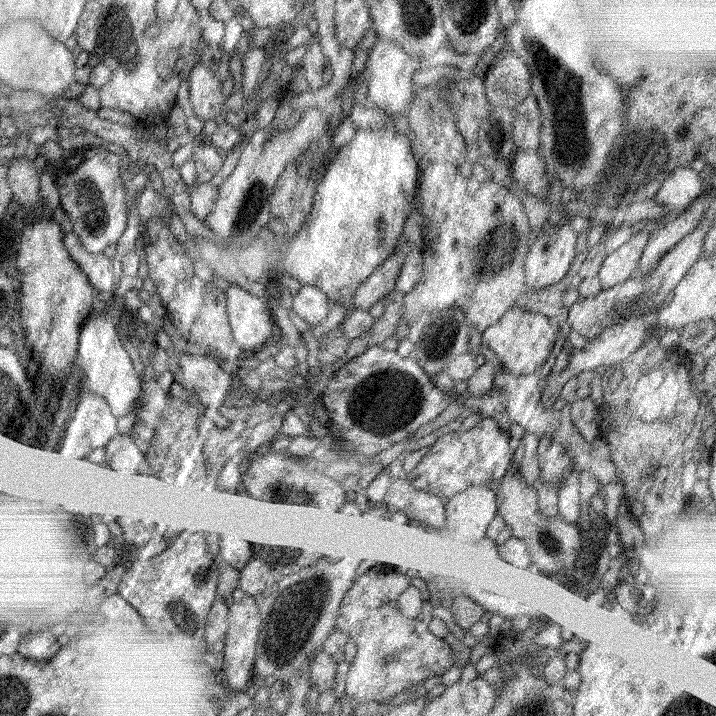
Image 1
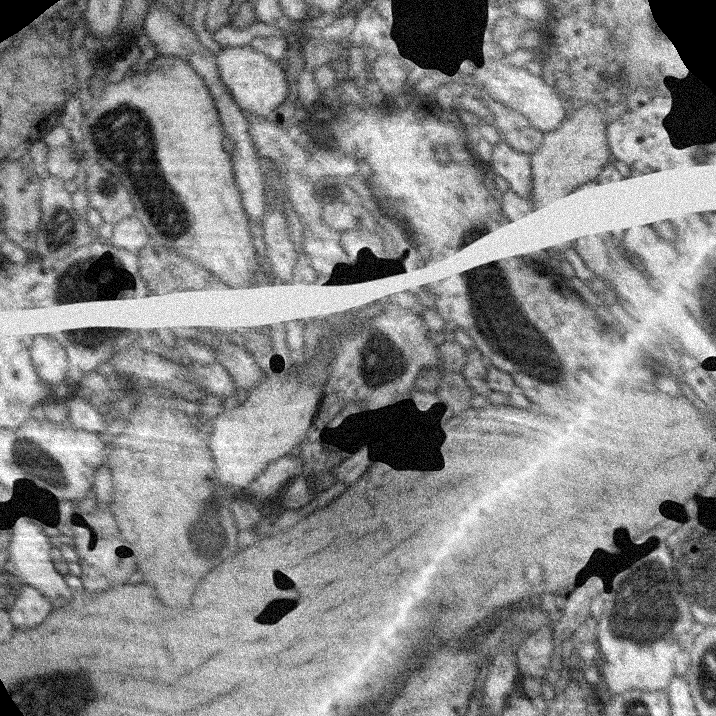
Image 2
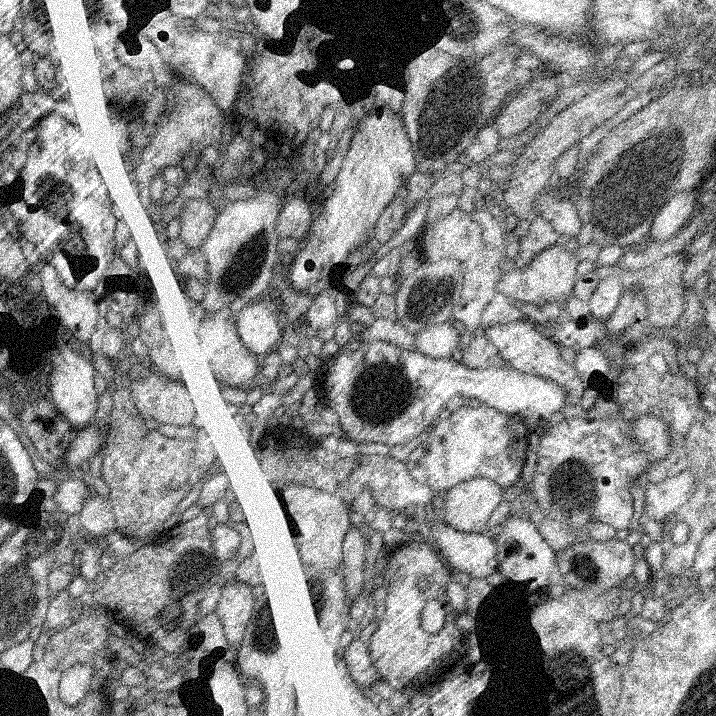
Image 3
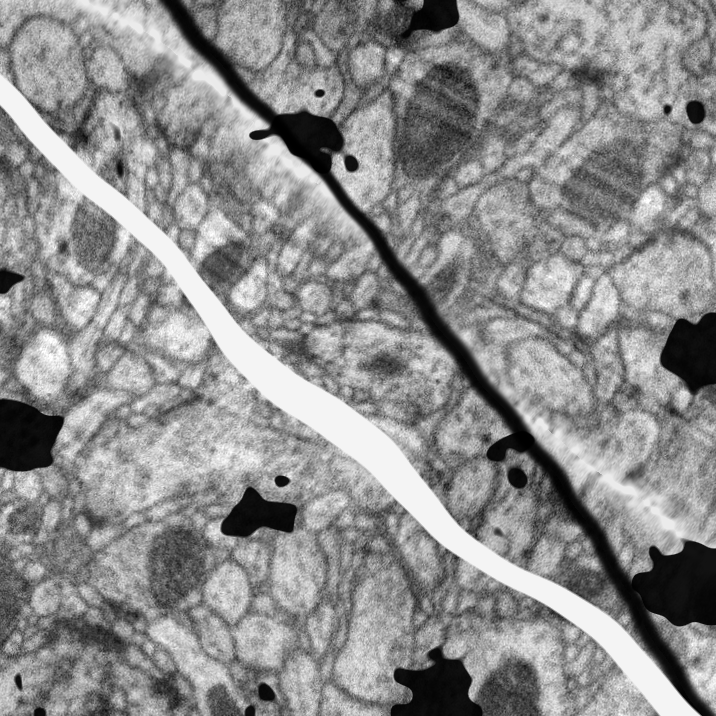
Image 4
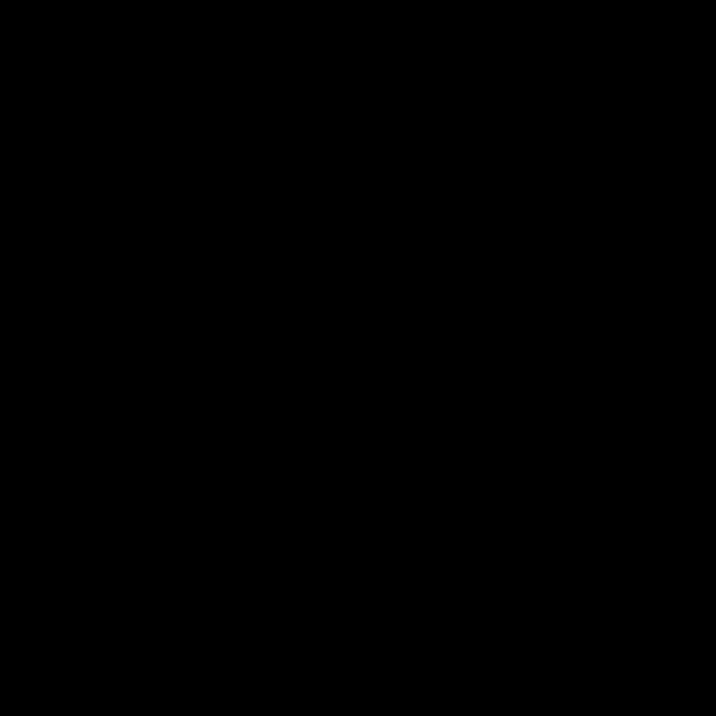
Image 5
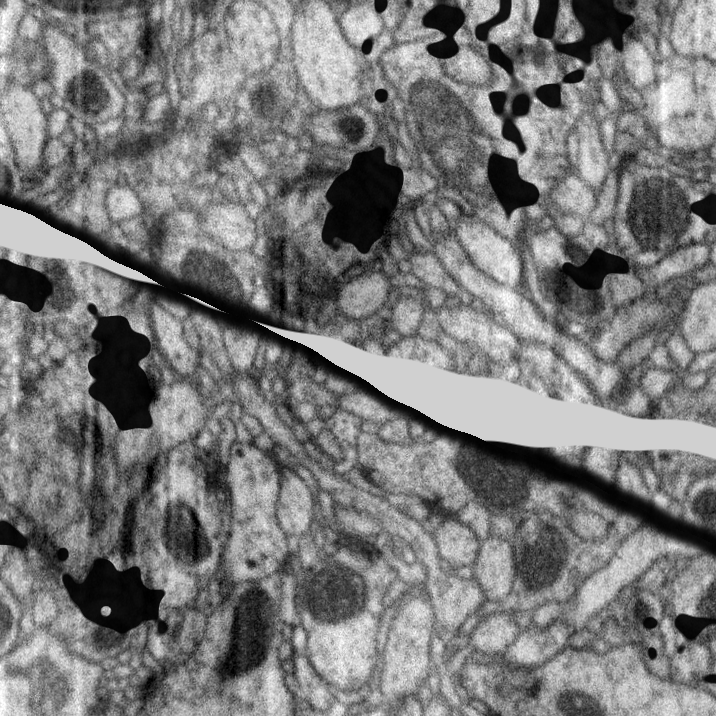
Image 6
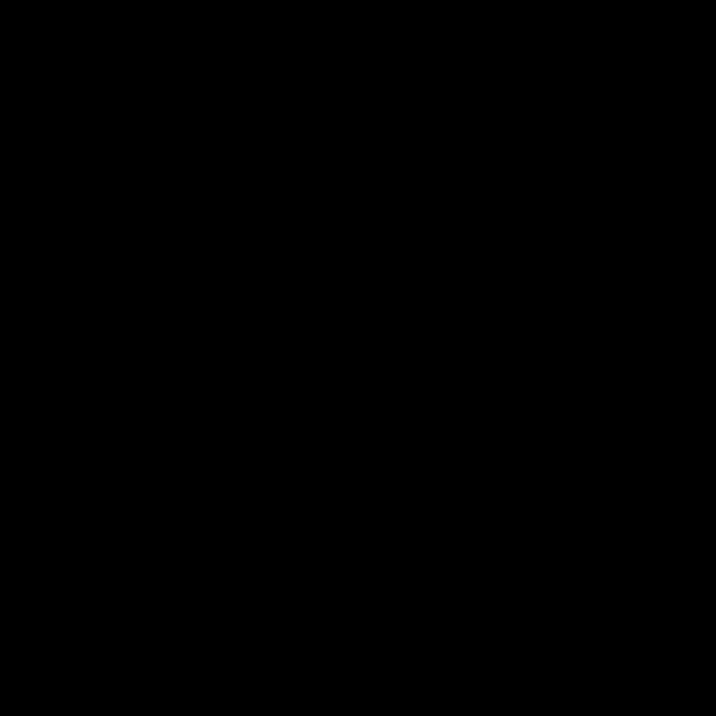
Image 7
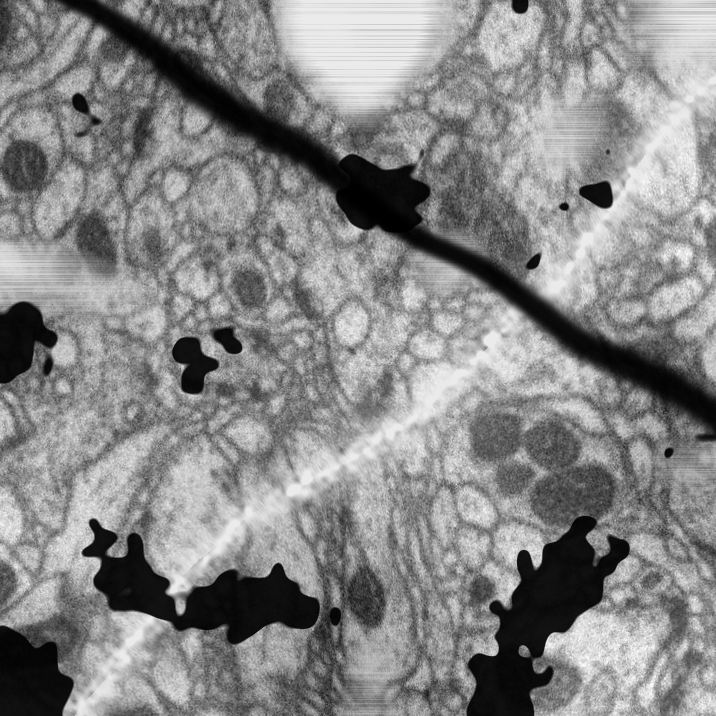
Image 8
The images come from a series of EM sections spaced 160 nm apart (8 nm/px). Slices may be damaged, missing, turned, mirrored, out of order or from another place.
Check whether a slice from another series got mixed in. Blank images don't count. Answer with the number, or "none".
2

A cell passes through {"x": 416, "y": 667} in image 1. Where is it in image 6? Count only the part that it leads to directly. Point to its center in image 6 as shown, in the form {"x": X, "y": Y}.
{"x": 342, "y": 605}

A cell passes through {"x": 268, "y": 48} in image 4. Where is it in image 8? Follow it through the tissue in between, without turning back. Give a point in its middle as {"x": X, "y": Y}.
{"x": 510, "y": 31}

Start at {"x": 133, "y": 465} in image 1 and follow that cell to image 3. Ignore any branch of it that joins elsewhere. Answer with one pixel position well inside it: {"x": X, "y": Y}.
{"x": 72, "y": 496}

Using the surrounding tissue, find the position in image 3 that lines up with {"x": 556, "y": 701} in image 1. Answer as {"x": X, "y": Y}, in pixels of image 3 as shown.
{"x": 596, "y": 679}

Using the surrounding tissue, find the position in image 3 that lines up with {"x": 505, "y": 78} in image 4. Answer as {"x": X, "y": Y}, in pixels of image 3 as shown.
{"x": 530, "y": 63}

